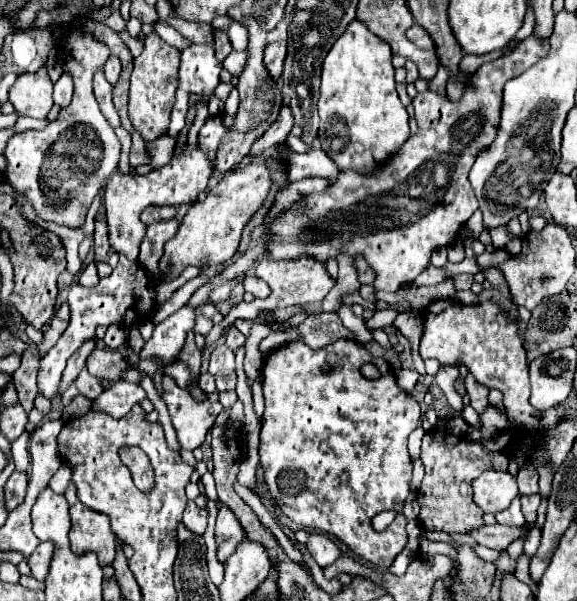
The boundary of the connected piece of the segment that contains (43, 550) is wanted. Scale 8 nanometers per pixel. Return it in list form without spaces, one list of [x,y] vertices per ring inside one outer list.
[[[39,543],[39,547],[35,549],[35,553],[29,557],[29,567],[33,571],[33,577],[37,581],[45,581],[47,573],[49,573],[49,563],[51,563],[51,557],[53,557],[53,543]]]

